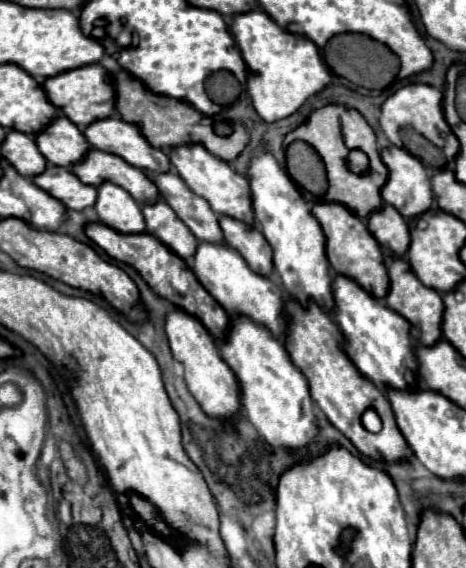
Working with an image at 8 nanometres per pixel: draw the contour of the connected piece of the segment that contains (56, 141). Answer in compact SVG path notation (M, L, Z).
M56 117L44 131L36 135L40 153L60 167L70 167L74 161L82 161L90 151L90 143L82 137L82 129L74 125L68 117Z

